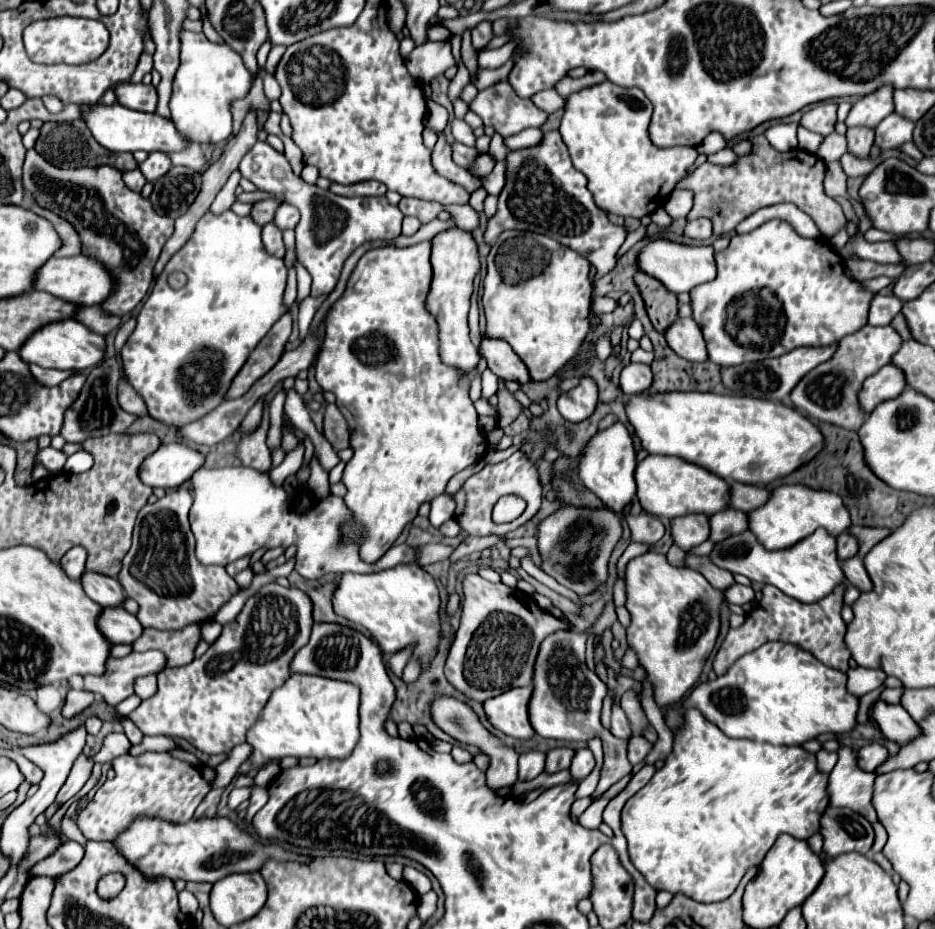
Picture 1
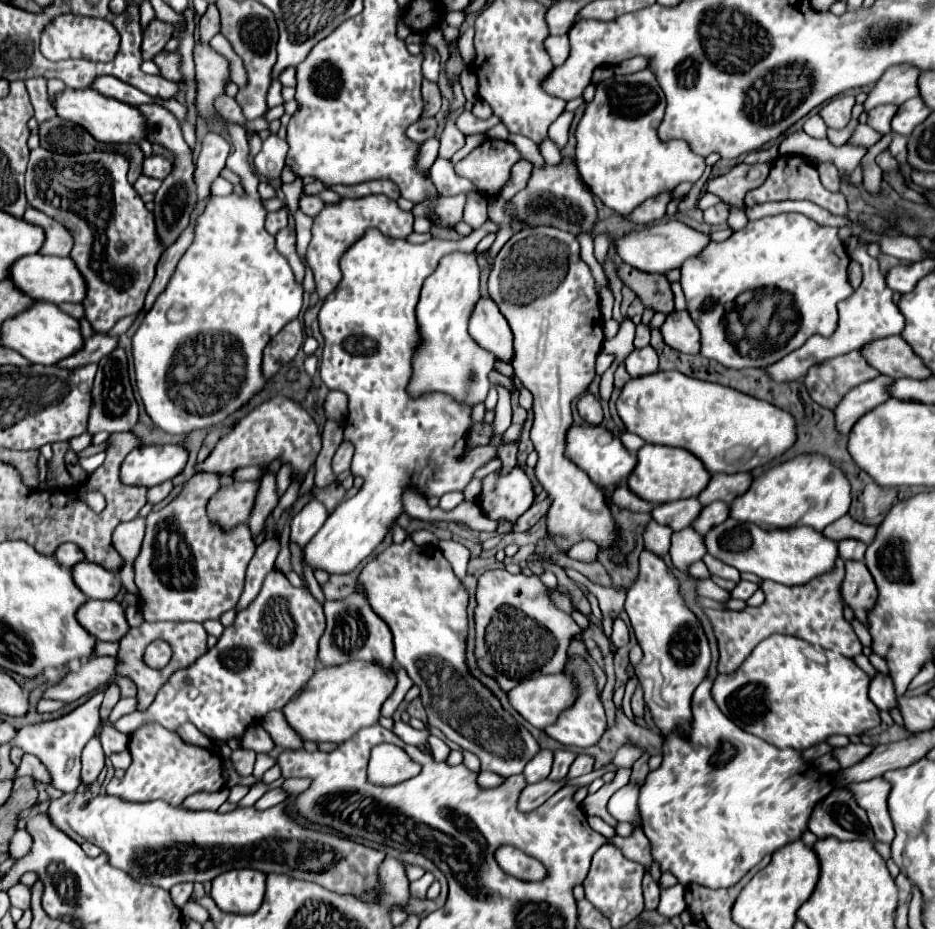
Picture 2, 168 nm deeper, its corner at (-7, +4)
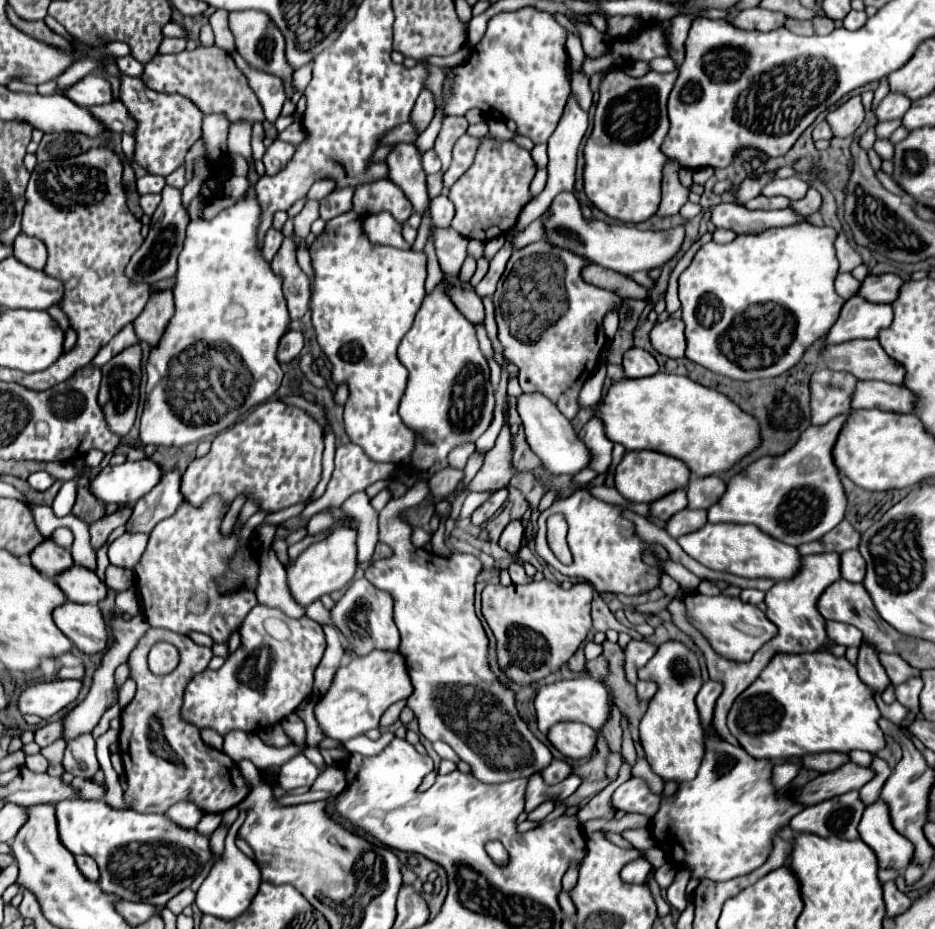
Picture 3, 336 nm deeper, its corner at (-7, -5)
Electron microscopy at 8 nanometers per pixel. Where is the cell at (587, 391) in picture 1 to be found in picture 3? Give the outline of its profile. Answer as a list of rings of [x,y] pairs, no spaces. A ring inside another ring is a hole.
[[[597,418],[589,420],[581,428],[581,432],[579,432],[579,440],[587,446],[587,450],[591,450],[591,464],[589,464],[589,468],[595,470],[597,474],[607,472],[609,466],[611,466],[613,442],[605,436],[603,424]]]

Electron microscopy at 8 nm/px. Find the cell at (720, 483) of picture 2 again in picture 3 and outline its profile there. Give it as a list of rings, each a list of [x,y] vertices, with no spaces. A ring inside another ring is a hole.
[[[719,476],[691,478],[687,484],[687,500],[689,508],[709,508],[713,506],[725,492],[725,482]]]

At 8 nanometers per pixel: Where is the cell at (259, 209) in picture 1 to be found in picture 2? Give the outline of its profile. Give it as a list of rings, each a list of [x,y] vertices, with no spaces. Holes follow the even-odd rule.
[[[275,211],[275,213],[267,213],[267,219],[265,219],[265,229],[275,235],[279,229],[287,227],[287,219],[285,219],[285,211]]]

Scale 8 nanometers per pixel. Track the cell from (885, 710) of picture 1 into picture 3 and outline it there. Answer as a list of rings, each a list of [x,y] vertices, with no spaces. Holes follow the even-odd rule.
[[[861,642],[857,656],[857,670],[859,670],[859,678],[877,692],[883,692],[891,682],[889,676],[885,674],[885,668],[879,662],[879,652],[873,644]]]

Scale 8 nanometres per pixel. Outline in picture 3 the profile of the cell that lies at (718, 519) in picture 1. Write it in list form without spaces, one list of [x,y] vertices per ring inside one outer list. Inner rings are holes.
[[[683,508],[683,512],[677,512],[677,516],[671,516],[671,520],[667,520],[665,530],[669,532],[669,536],[679,538],[679,536],[683,536],[687,532],[695,532],[705,522],[707,522],[707,512],[705,510]]]

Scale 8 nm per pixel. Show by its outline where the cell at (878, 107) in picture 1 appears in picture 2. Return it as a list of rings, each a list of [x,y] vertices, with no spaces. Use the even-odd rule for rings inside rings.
[[[895,65],[889,67],[883,77],[875,83],[875,87],[869,91],[867,101],[863,103],[863,113],[859,121],[865,124],[867,121],[867,111],[879,107],[879,105],[901,105],[911,97],[917,97],[917,77],[919,71],[915,67],[905,67],[905,65]]]

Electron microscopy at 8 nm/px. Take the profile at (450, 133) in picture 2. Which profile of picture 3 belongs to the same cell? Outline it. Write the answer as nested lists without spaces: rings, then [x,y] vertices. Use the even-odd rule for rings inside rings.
[[[429,150],[423,154],[423,172],[427,174],[437,174],[441,170],[441,160],[437,158],[435,150]]]

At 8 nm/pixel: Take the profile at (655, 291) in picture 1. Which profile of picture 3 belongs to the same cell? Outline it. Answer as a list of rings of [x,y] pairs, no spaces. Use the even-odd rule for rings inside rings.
[[[587,264],[581,272],[583,280],[587,284],[595,284],[599,288],[617,292],[623,298],[645,298],[647,290],[643,286],[639,286],[635,280],[631,280],[629,276],[623,276],[619,272],[611,272],[607,268],[601,268],[597,264]]]

